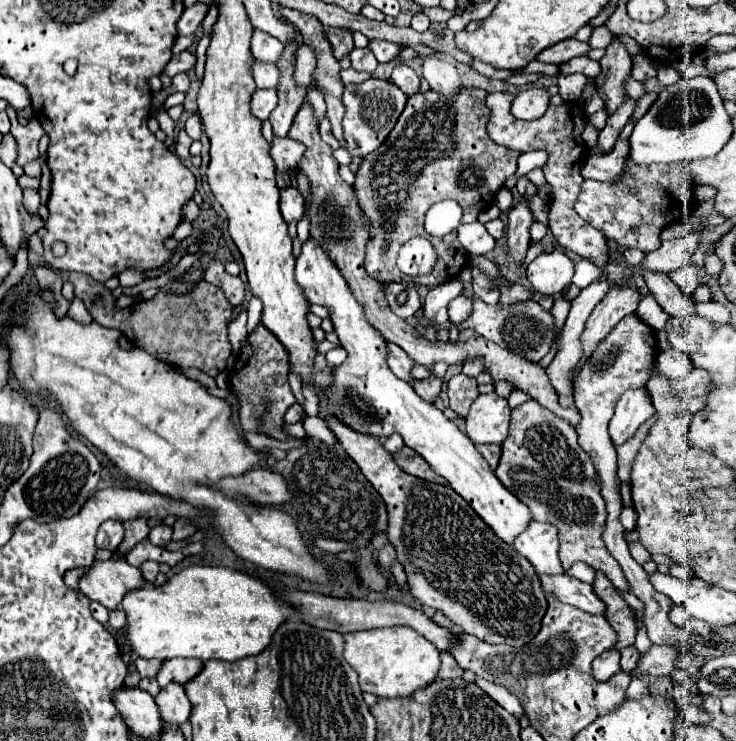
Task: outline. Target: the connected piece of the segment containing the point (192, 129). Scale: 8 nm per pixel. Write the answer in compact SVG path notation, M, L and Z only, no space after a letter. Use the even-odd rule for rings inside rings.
M190 115L184 123L184 131L194 139L194 141L200 141L202 137L202 121L198 115Z

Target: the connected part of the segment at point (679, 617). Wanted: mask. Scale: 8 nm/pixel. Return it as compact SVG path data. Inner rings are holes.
M672 605L672 609L670 609L670 613L668 613L670 617L670 621L676 625L676 627L680 627L680 629L684 629L686 625L688 625L688 619L690 619L690 615L688 615L688 611L684 611L684 609L680 609L678 605Z

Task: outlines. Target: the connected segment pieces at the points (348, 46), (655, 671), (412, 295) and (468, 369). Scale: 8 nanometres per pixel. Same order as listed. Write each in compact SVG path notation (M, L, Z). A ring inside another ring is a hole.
M328 27L326 29L326 37L332 43L334 49L334 57L340 61L342 55L350 53L354 49L354 39L352 39L352 31L350 29L342 29L342 27Z
M652 647L646 655L642 655L642 659L638 661L636 669L632 671L632 675L670 675L676 669L676 661L680 659L682 649L676 647Z
M406 283L386 285L386 299L388 299L388 305L392 307L392 311L402 319L414 315L422 307L416 287L406 285Z
M482 358L467 361L463 367L462 372L469 377L476 378L483 370Z

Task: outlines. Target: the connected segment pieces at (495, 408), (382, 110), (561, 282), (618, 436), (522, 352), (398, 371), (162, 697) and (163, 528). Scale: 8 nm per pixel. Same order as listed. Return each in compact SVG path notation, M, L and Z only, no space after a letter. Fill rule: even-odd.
M492 393L478 395L466 415L466 435L472 443L494 443L502 445L510 425L508 399Z
M368 79L360 85L346 85L342 95L342 103L346 107L342 129L344 129L346 149L350 151L350 155L364 157L372 153L378 145L382 145L388 133L392 131L392 125L396 123L398 115L402 113L406 99L408 97L396 85L384 79Z
M560 251L538 255L526 269L526 277L534 295L542 297L560 295L572 283L572 275L574 265L570 257Z
M644 389L626 391L624 397L620 397L614 417L608 423L608 433L612 437L614 447L620 447L628 439L632 439L636 429L652 415L654 415L654 407L650 397L644 393Z
M476 299L472 315L466 319L466 327L474 329L484 339L504 345L512 353L516 353L532 363L538 363L552 349L552 341L554 341L554 333L556 333L552 313L546 311L536 299L518 301L514 305L500 305L500 303L488 305L488 303Z
M388 343L388 351L390 351L390 353L388 353L388 365L390 365L392 373L394 373L398 379L406 381L406 383L414 383L414 381L416 381L416 379L412 377L414 361L412 361L408 355L404 355L398 345Z
M170 683L156 695L160 715L166 723L181 725L190 717L190 701L180 683Z
M156 525L156 527L150 531L148 539L150 539L154 545L158 545L158 547L166 547L166 545L170 543L170 539L172 539L172 527L168 527L168 525Z

